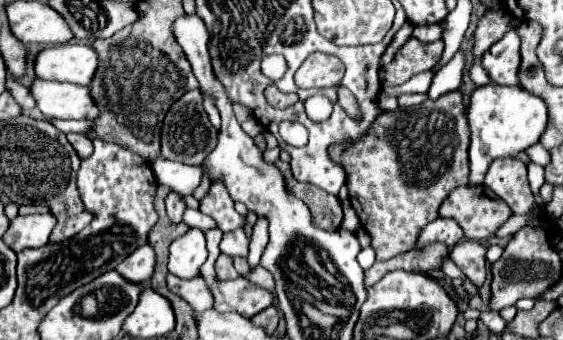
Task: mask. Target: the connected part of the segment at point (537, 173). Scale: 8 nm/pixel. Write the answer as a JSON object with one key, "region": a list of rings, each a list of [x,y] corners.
{"region":[[[527,162],[527,175],[529,184],[531,184],[531,190],[535,192],[535,198],[537,198],[537,206],[543,208],[543,200],[541,200],[541,196],[539,196],[539,188],[545,184],[545,178],[543,178],[543,166],[533,164],[533,162]]]}

